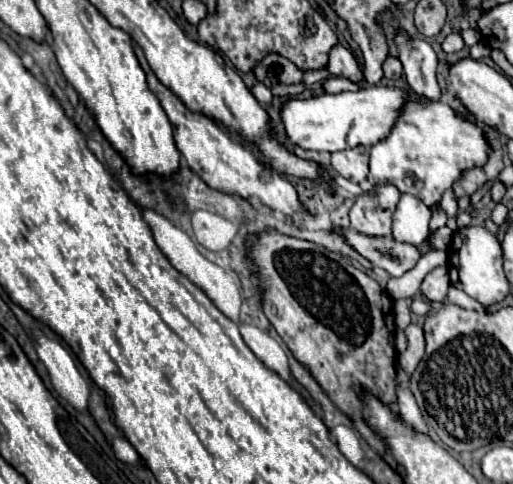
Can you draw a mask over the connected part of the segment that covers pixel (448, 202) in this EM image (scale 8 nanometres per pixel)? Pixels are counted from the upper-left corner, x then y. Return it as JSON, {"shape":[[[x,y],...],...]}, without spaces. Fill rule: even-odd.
{"shape":[[[452,189],[444,192],[439,207],[444,210],[448,217],[454,217],[458,214],[459,208],[457,198]]]}

